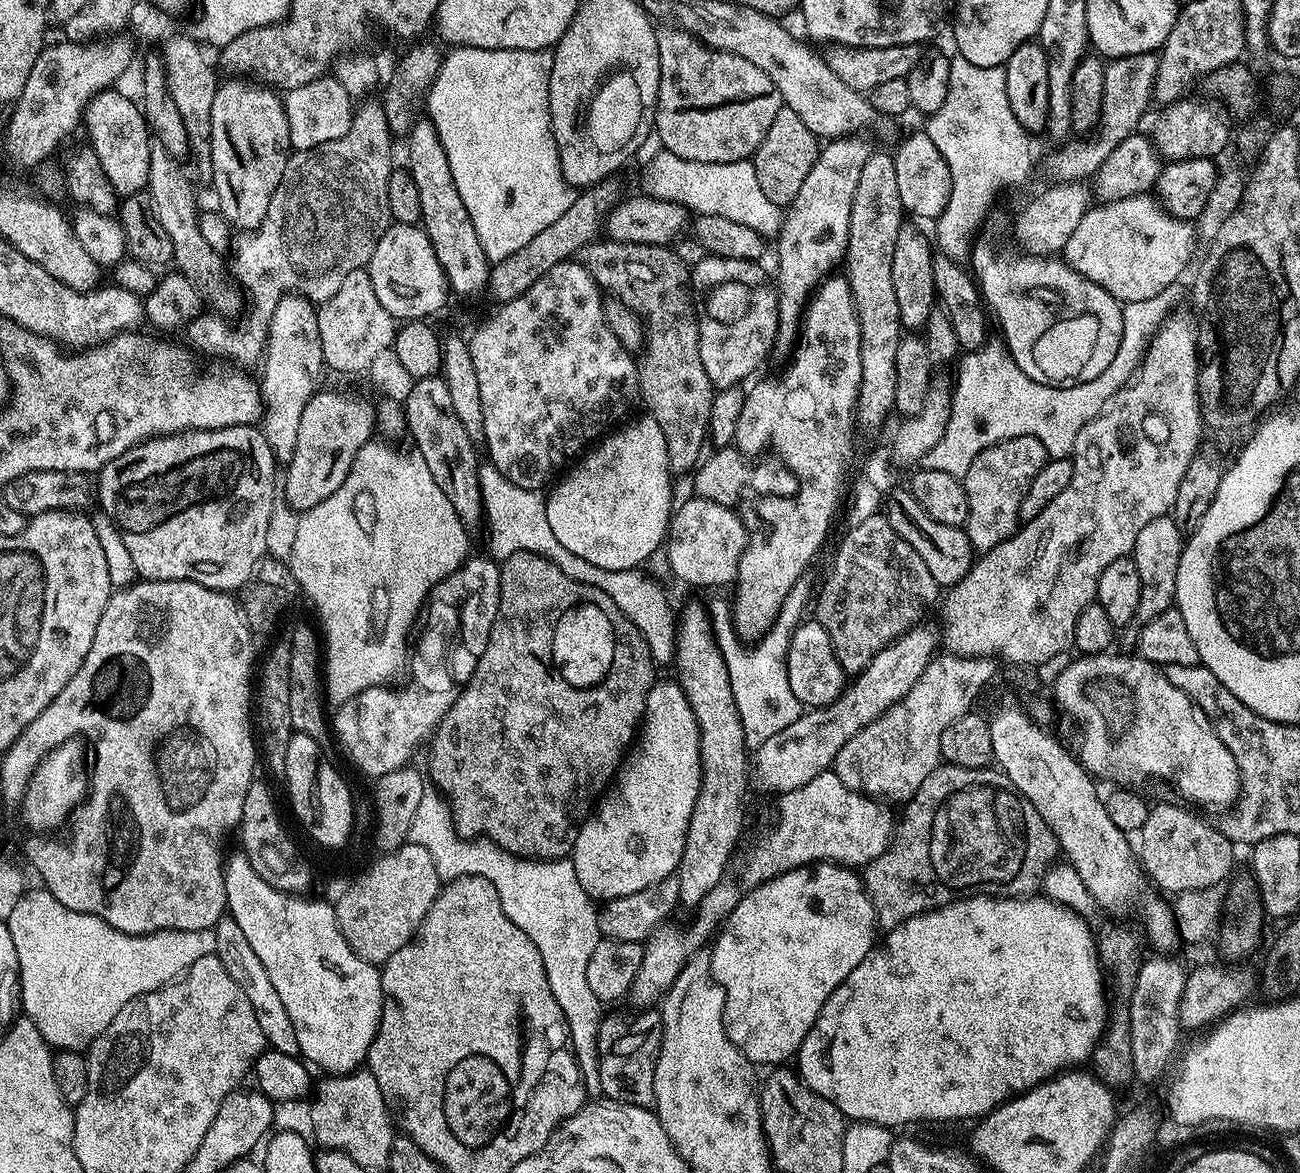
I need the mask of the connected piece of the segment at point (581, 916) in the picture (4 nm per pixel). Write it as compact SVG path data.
M425 791L418 810L414 810L414 822L408 831L408 840L422 846L434 858L434 866L438 870L441 881L457 880L459 876L481 876L494 882L494 890L498 890L498 898L506 910L506 918L522 930L538 946L538 954L542 954L542 966L546 966L546 982L550 982L550 994L554 994L554 1002L562 1006L564 1025L568 1028L568 1038L572 1055L576 1057L576 1065L580 1068L580 1081L589 1097L596 1098L600 1091L600 1055L596 1049L598 1030L602 1019L602 1002L586 986L586 965L590 963L590 954L594 954L594 946L600 941L600 917L597 905L592 897L582 890L582 882L578 882L578 874L574 874L571 859L563 860L525 860L502 850L493 840L483 838L465 838L459 836L452 824L452 812L448 802L439 791Z

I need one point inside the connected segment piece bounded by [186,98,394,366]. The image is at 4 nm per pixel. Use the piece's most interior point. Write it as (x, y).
(325, 218)

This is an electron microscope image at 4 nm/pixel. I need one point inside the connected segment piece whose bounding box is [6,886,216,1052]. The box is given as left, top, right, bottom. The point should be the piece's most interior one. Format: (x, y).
(76, 972)

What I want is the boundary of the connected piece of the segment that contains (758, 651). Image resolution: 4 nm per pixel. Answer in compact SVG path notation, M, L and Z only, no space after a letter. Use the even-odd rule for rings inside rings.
M801 578L793 586L786 600L782 602L781 610L768 631L751 646L745 646L732 627L732 613L729 605L720 600L710 604L710 619L716 645L724 655L726 670L730 674L730 690L734 694L734 702L738 706L738 714L744 731L744 742L749 749L759 748L766 738L778 734L778 730L786 730L790 722L800 717L802 706L798 698L794 698L794 690L790 690L790 678L786 674L786 658L790 638L794 630L805 619L804 607L809 607L810 597L814 592L814 584L808 578Z

